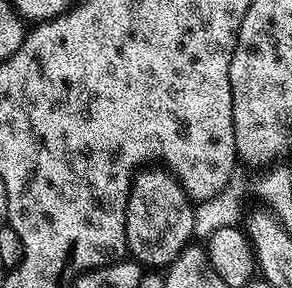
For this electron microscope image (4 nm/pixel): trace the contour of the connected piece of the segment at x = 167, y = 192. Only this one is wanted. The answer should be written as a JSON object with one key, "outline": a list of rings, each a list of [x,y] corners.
{"outline":[[[142,168],[133,175],[126,209],[126,248],[133,261],[146,268],[166,268],[180,256],[185,246],[191,245],[194,238],[193,214],[194,206],[186,194],[181,181],[165,168]]]}

